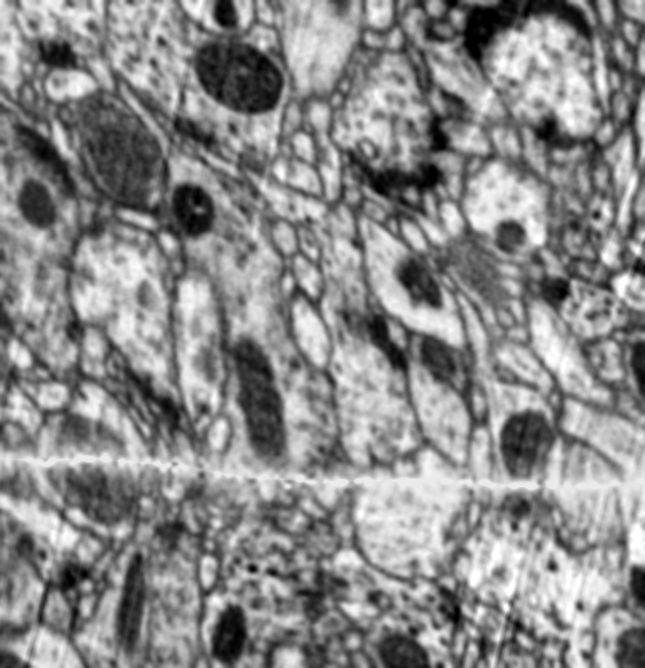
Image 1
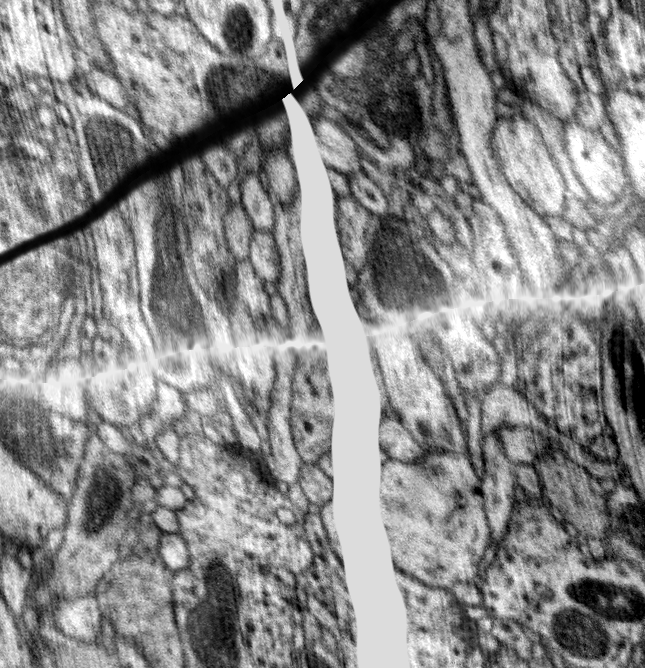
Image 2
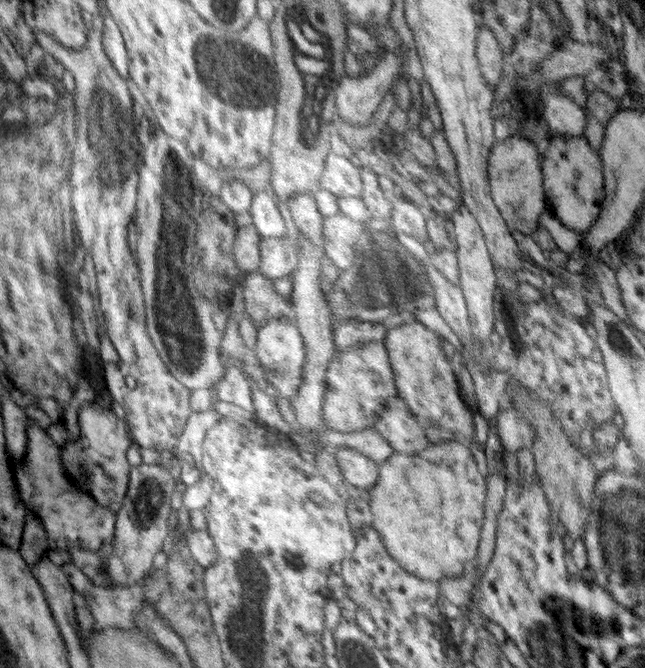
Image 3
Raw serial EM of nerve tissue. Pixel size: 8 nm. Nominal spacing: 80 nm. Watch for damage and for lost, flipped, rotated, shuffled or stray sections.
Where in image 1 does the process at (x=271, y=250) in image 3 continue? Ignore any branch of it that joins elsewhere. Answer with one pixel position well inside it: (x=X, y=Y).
(x=309, y=280)

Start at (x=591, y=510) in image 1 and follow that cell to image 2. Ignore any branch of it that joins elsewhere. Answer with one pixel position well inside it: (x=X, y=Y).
(x=576, y=495)

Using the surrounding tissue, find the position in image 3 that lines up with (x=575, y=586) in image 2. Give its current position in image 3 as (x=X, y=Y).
(x=555, y=604)

